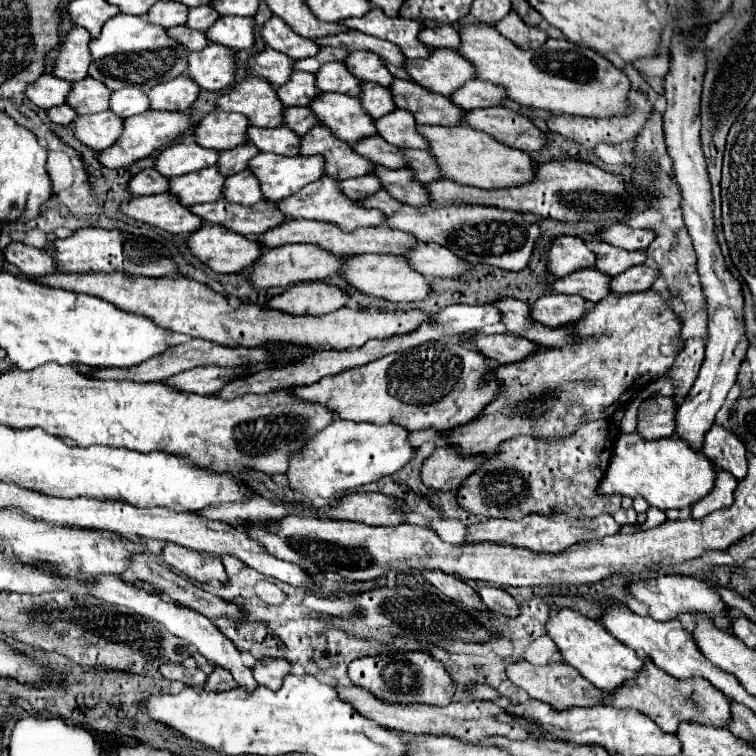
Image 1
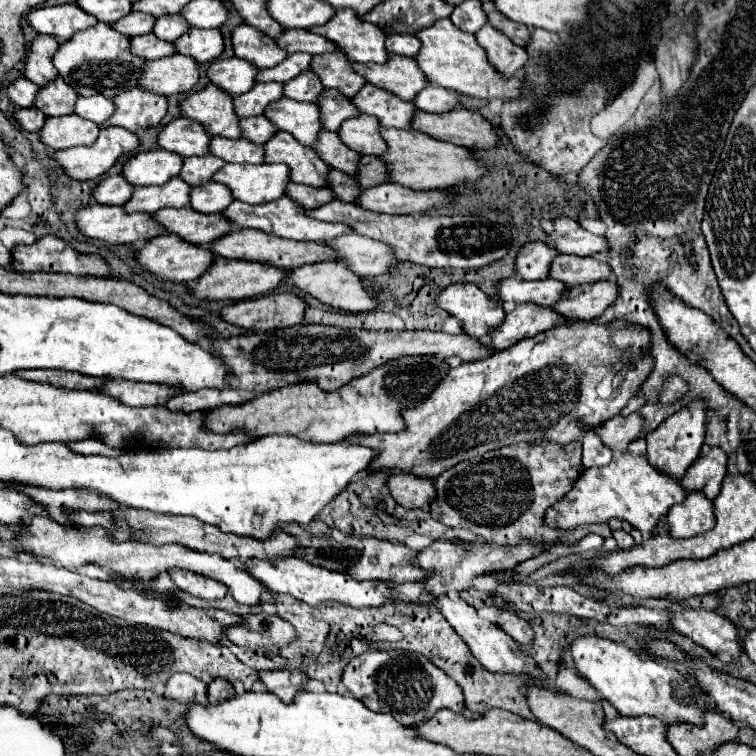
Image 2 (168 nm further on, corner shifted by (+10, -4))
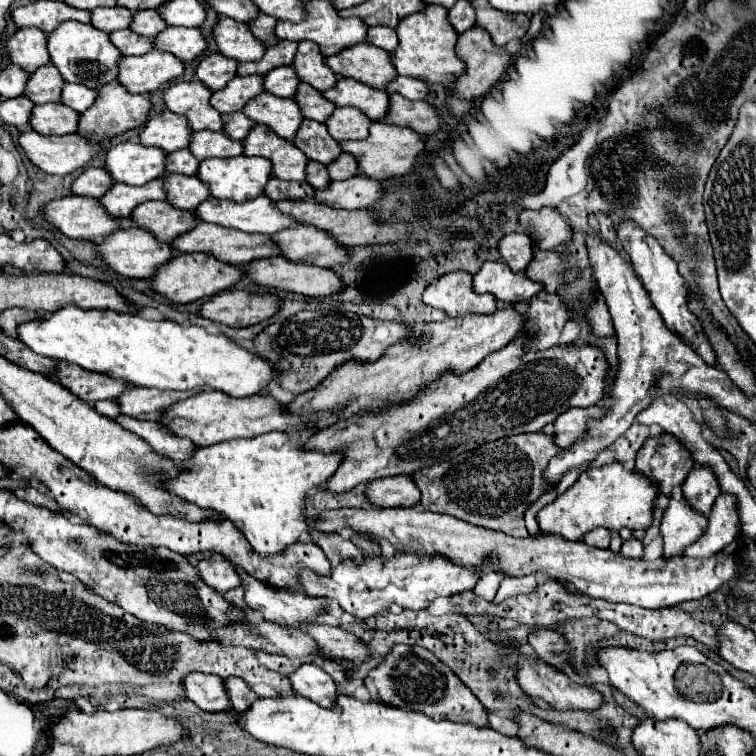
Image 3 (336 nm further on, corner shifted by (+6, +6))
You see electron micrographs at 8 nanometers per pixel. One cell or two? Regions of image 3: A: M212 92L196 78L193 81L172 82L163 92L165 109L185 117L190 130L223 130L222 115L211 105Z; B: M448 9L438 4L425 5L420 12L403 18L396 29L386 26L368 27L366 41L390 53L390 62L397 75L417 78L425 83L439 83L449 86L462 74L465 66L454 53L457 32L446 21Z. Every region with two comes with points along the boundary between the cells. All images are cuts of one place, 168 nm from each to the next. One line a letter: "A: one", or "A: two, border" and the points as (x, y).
A: one
B: two, border (396, 29), (397, 43), (392, 53)

